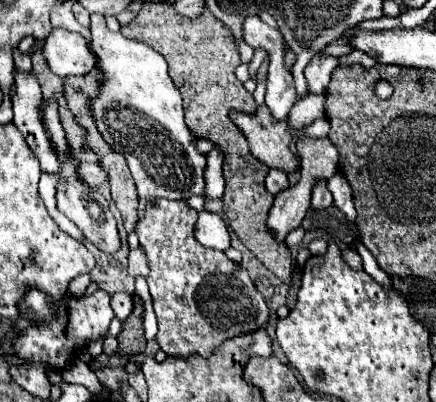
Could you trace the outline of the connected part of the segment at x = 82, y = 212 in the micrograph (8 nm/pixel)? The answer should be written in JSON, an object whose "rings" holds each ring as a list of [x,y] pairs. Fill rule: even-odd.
{"rings":[[[50,102],[48,104],[48,132],[50,132],[50,140],[56,148],[56,154],[60,158],[60,162],[64,164],[62,170],[58,172],[60,176],[60,182],[58,182],[58,192],[56,192],[56,202],[58,202],[58,210],[68,216],[84,234],[84,238],[88,242],[92,242],[98,250],[102,250],[104,254],[108,256],[114,256],[122,244],[120,244],[120,236],[118,236],[118,230],[116,230],[116,218],[112,216],[110,208],[108,208],[108,202],[106,198],[98,192],[98,190],[90,190],[86,188],[78,178],[76,178],[76,160],[70,160],[66,158],[66,138],[64,138],[64,130],[60,126],[60,120],[58,120],[58,112],[56,112],[56,102]]]}

